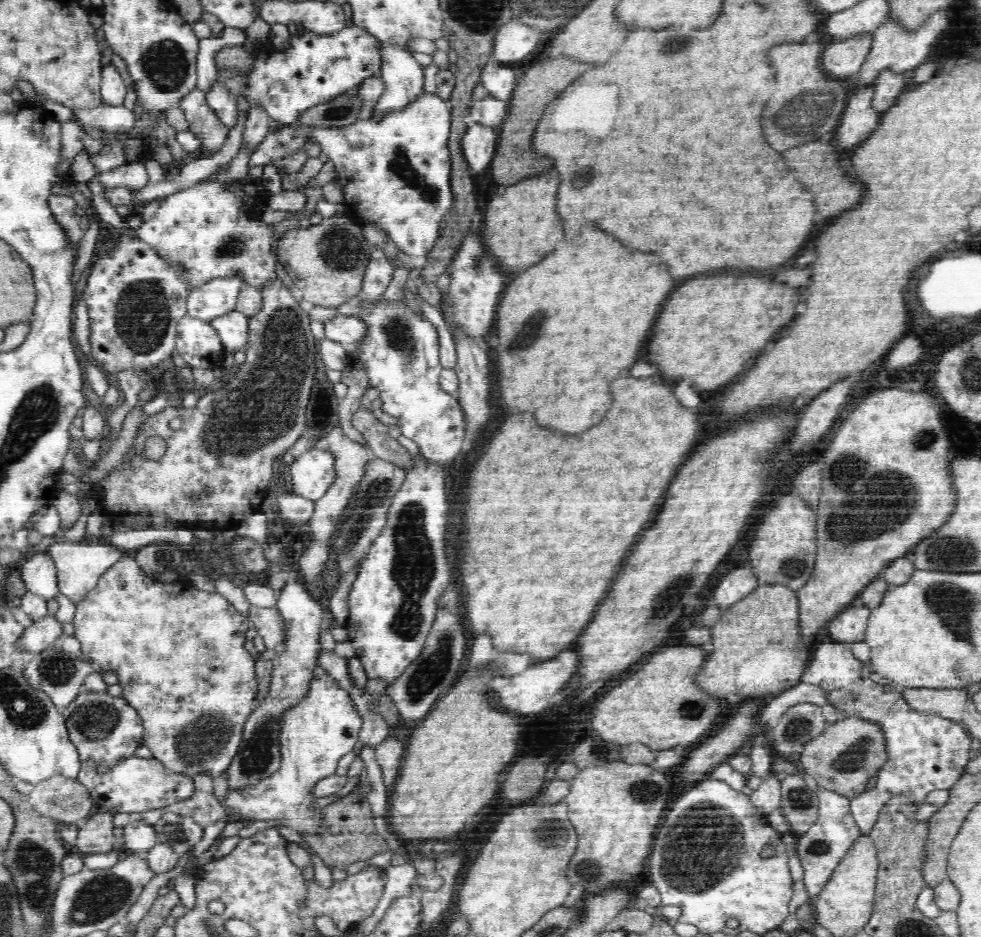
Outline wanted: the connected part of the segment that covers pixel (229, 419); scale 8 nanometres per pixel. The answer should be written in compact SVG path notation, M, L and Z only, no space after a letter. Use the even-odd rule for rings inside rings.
M277 280L276 284L268 284L260 292L262 308L258 314L248 317L245 362L235 366L217 387L202 396L196 408L169 407L150 416L125 455L123 464L114 467L99 482L92 483L91 496L100 502L98 508L104 512L105 519L112 522L113 529L140 528L140 522L174 518L190 526L216 526L222 530L217 533L224 534L228 533L226 526L232 528L232 524L240 523L248 515L261 512L274 474L274 461L298 442L307 428L305 414L317 371L318 340L310 332L311 318L303 310L295 291ZM175 418L182 419L180 430L170 428L170 422ZM152 437L166 441L166 453L158 460L142 456L146 441ZM206 487L211 488L210 493L205 491Z

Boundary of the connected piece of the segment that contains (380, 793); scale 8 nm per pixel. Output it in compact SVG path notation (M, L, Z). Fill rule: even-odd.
M362 747L358 750L366 772L368 772L367 780L370 783L370 790L368 790L366 800L370 803L374 815L384 817L389 800L389 791L383 781L382 769L375 759L375 750L370 749L370 747Z

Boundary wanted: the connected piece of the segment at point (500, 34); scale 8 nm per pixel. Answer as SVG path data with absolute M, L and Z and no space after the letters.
M520 21L507 22L494 36L492 62L507 64L518 62L531 54L540 42L541 31Z

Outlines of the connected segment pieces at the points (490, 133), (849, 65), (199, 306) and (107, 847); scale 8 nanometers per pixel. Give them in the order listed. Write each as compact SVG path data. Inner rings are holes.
M469 125L462 138L462 153L473 173L486 170L496 154L499 131L495 127Z
M873 33L855 34L850 38L828 42L822 52L822 66L836 78L850 78L860 70L874 40Z
M238 276L214 278L198 289L189 289L186 298L187 314L211 321L235 309L240 289L244 286Z
M94 811L82 828L79 828L75 845L82 854L107 853L114 849L113 821L115 812Z

